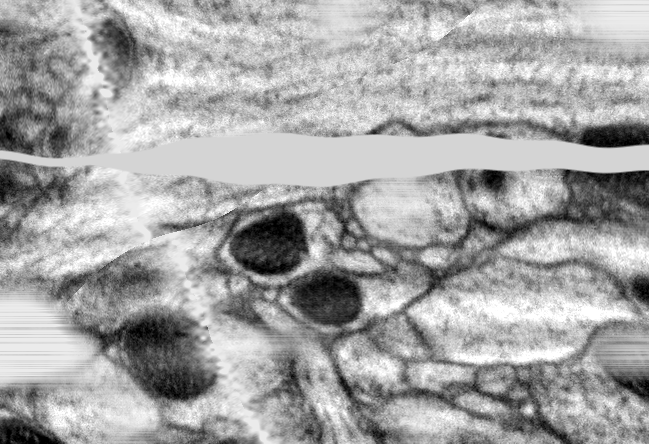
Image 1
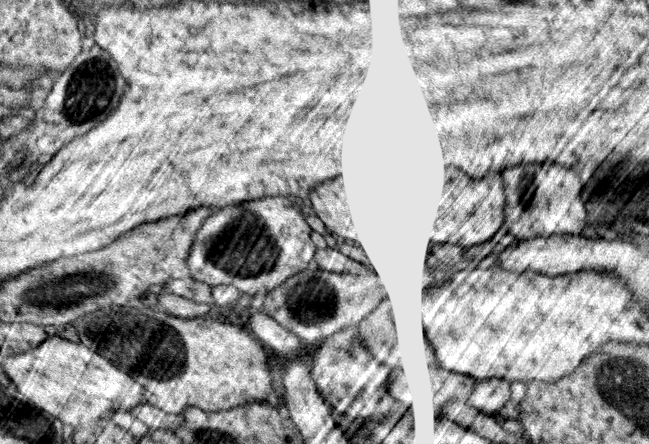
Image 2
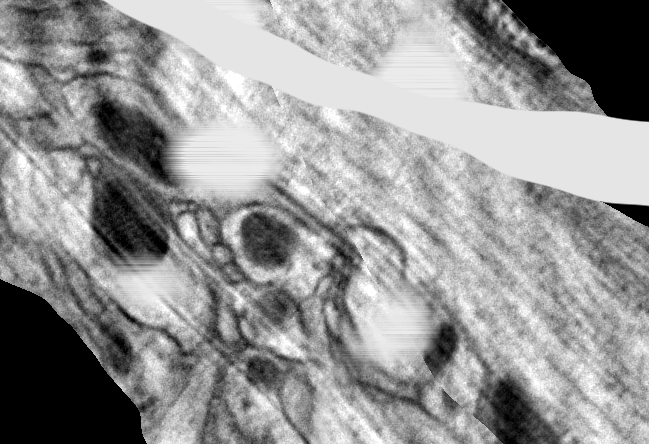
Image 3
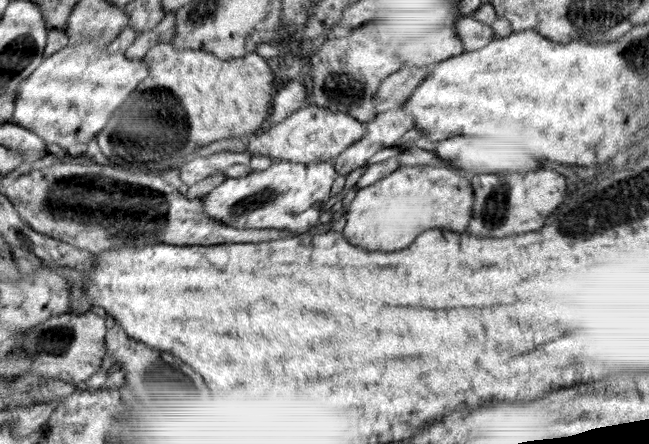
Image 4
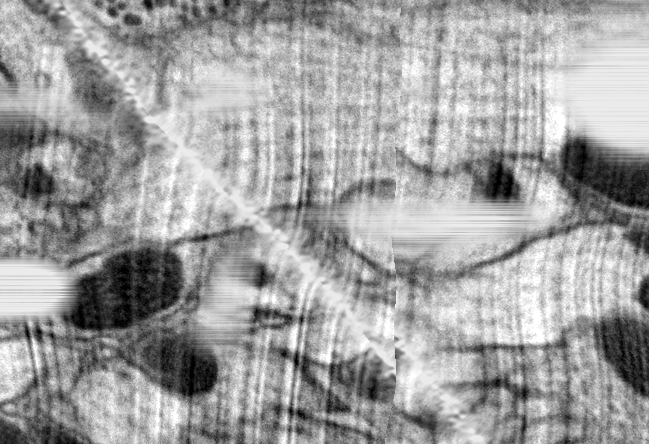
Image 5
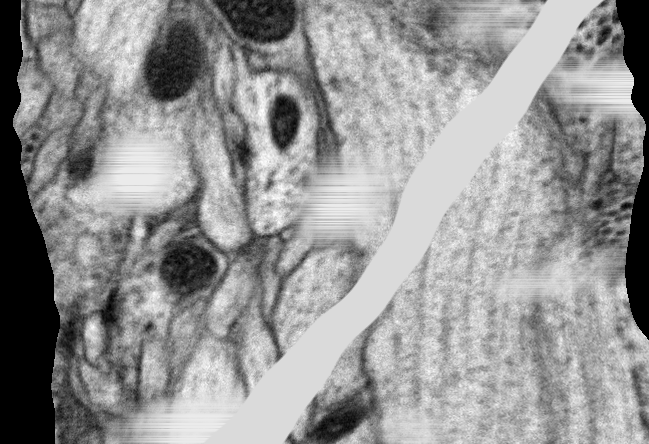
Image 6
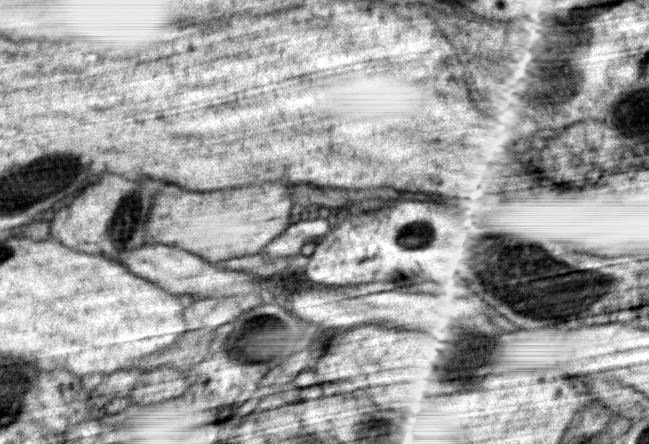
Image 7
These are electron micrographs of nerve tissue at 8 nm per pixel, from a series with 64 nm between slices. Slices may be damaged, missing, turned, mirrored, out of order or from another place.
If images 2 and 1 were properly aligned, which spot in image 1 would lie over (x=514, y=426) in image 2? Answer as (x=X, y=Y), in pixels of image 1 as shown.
(x=529, y=409)

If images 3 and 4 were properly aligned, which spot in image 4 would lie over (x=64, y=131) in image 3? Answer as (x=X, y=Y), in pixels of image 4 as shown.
(x=33, y=157)

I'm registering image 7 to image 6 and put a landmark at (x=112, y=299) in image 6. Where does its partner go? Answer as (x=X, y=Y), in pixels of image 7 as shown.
(x=234, y=411)

